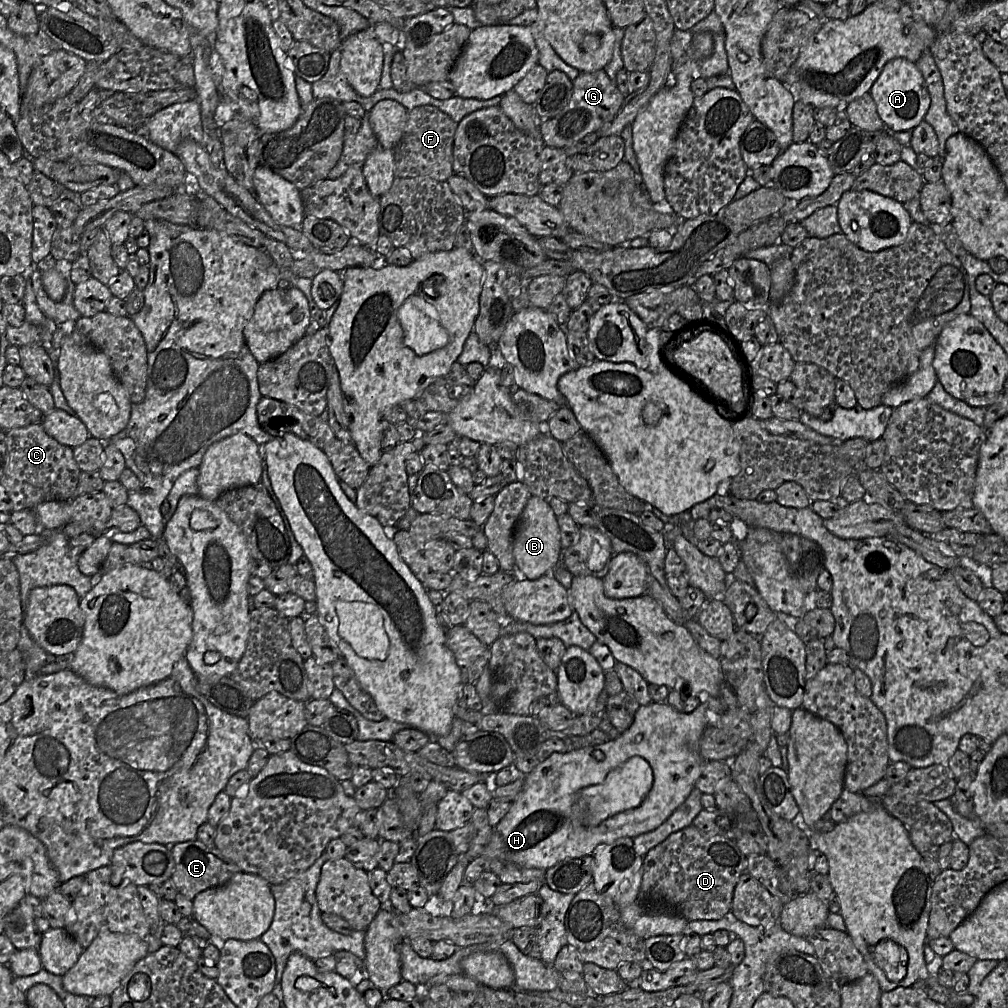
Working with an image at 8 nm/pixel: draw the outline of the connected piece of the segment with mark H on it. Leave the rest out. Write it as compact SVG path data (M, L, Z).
M724 683L720 688L718 696L704 697L700 705L691 713L681 713L676 711L666 702L651 702L648 705L641 705L637 710L632 725L615 740L610 740L604 744L588 746L566 753L554 753L542 763L539 763L531 773L524 776L524 786L516 800L512 802L509 812L493 828L488 844L485 846L482 854L489 857L498 858L504 861L514 863L525 868L539 868L547 870L560 861L572 858L580 858L586 855L592 855L594 849L600 844L609 844L623 837L635 838L641 834L655 830L662 825L672 813L684 803L691 791L695 788L695 782L698 779L705 760L700 754L700 738L711 723L717 723L718 718L729 708L738 706L738 701L732 688Z

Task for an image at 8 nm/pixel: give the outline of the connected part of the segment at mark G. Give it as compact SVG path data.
M604 69L594 72L580 72L573 81L573 93L568 105L555 116L542 119L541 138L545 146L565 149L586 135L597 132L613 119L621 108L625 96L619 91L615 80L611 80Z

